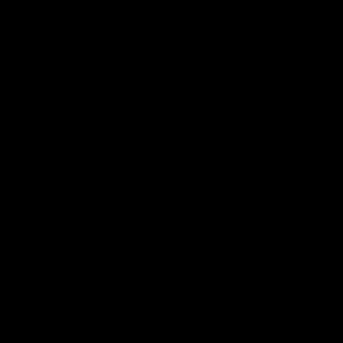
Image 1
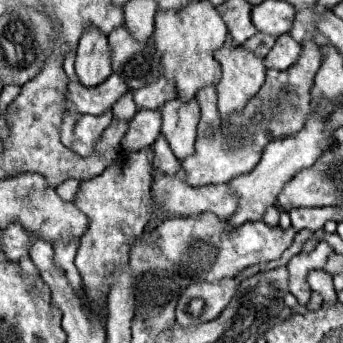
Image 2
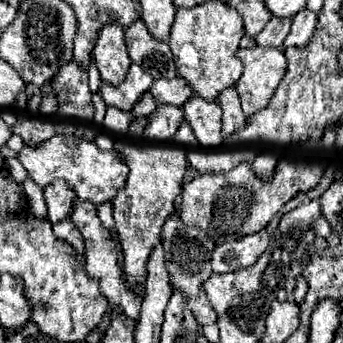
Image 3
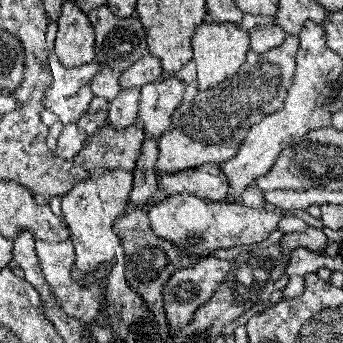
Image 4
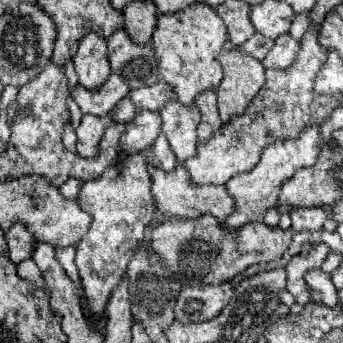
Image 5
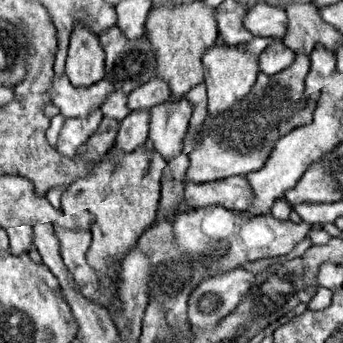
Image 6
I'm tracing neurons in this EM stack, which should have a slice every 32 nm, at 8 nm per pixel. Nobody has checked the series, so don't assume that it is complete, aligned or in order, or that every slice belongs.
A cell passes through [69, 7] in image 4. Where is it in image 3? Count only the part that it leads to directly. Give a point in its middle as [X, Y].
[113, 61]

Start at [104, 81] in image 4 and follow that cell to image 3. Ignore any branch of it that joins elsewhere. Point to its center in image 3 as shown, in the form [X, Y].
[147, 106]

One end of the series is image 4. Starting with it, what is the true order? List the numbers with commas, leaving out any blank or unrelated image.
4, 6, 2, 5, 3

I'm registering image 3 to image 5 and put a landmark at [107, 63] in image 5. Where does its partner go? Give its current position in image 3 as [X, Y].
[127, 51]

